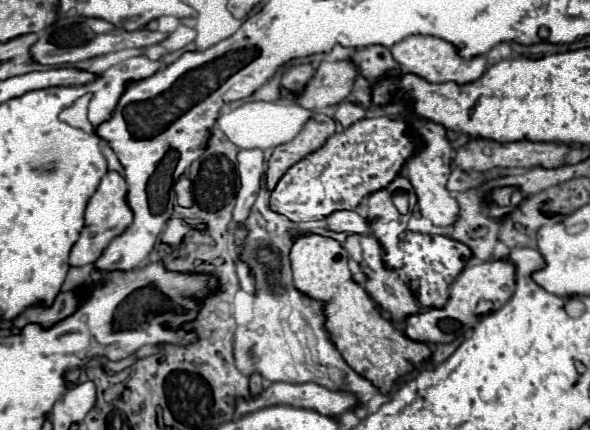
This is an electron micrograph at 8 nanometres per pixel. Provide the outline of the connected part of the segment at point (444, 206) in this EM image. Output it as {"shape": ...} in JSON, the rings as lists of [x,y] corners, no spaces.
{"shape":[[[427,122],[425,126],[417,128],[415,132],[421,134],[423,144],[421,144],[421,150],[405,164],[403,174],[409,178],[409,182],[415,188],[421,216],[429,218],[435,226],[441,226],[441,228],[453,226],[459,218],[459,202],[447,190],[447,180],[451,174],[451,152],[453,152],[451,142],[445,136],[445,128],[435,122]]]}

